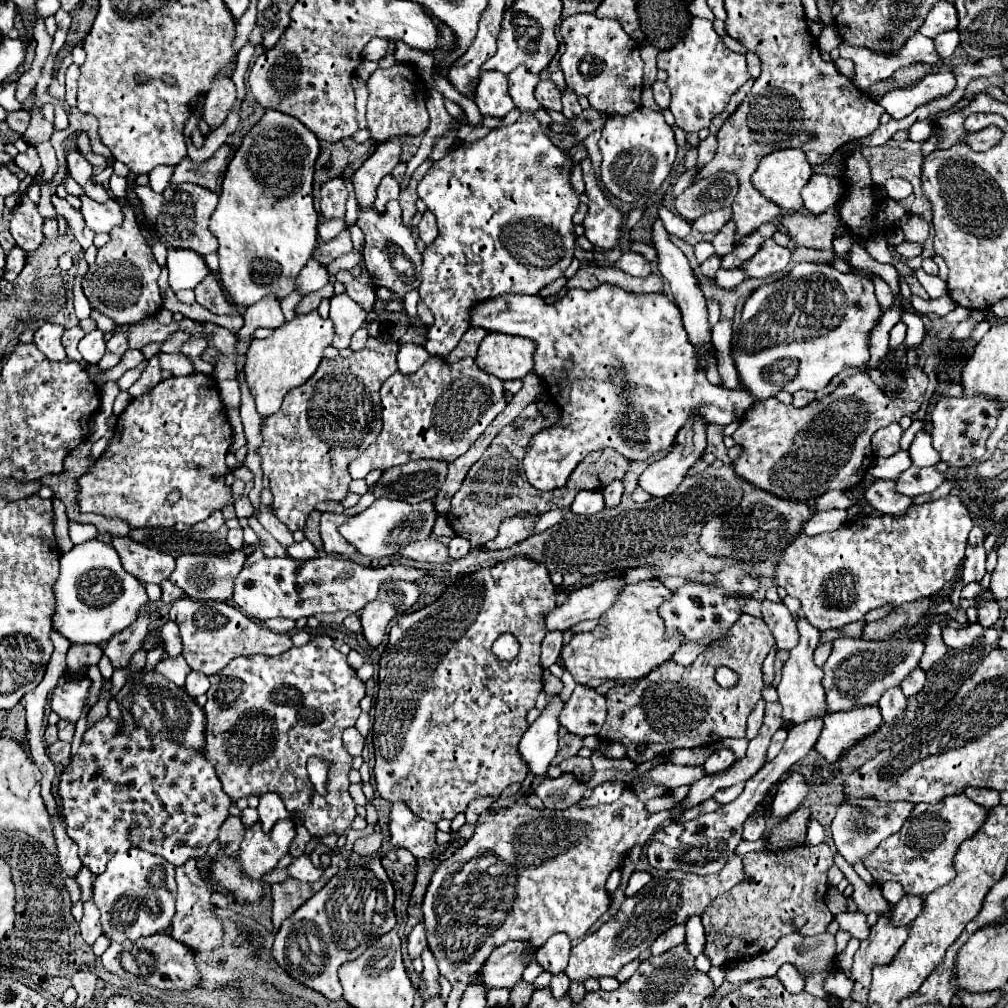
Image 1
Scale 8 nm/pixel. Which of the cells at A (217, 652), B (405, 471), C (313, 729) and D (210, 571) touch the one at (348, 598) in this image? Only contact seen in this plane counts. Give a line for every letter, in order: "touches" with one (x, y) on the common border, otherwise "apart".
A: touches (247, 615)
B: apart
C: apart
D: touches (233, 581)

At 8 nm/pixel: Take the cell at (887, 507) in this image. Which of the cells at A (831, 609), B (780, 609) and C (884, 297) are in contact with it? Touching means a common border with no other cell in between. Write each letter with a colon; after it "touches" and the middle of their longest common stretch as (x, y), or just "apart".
A: touches (898, 516)
B: apart
C: apart

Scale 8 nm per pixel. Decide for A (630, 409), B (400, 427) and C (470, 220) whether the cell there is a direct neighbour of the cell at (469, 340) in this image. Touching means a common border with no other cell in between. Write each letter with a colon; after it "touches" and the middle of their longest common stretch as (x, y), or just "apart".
A: touches (480, 327)
B: touches (457, 360)
C: touches (458, 342)

